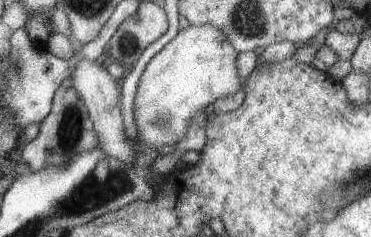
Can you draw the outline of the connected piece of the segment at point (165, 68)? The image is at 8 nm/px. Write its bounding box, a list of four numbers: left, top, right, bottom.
[132,24,238,150]

